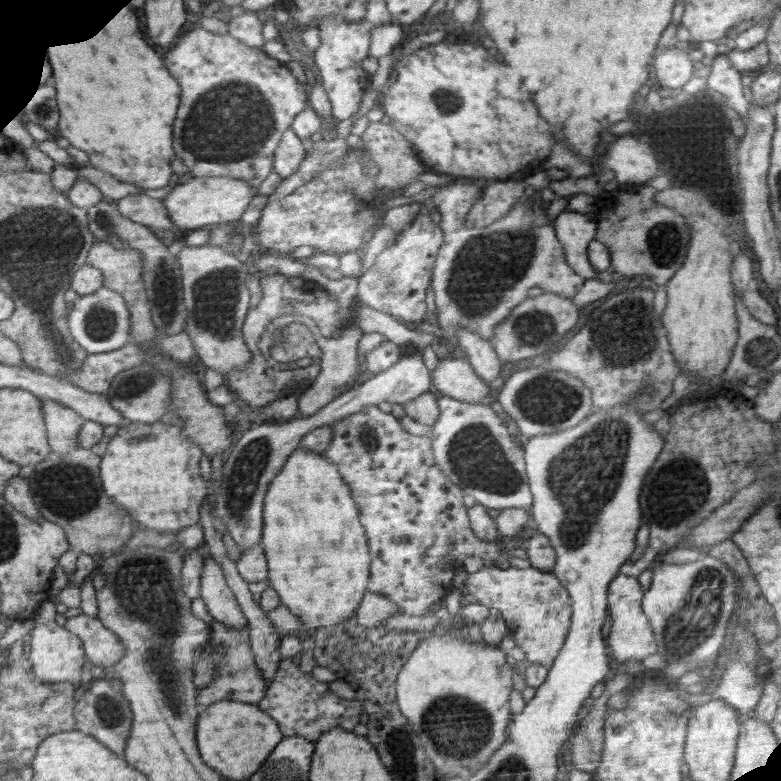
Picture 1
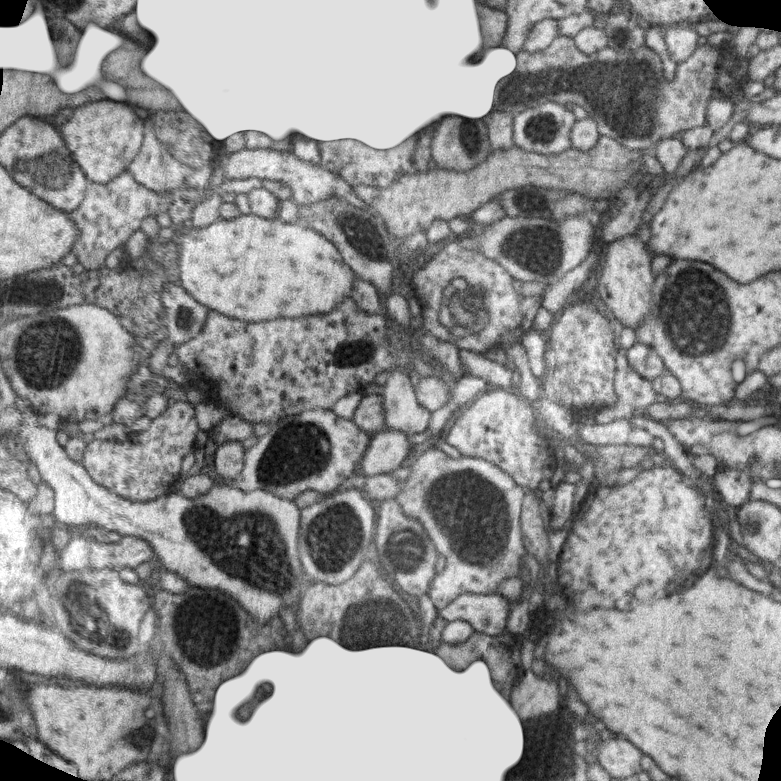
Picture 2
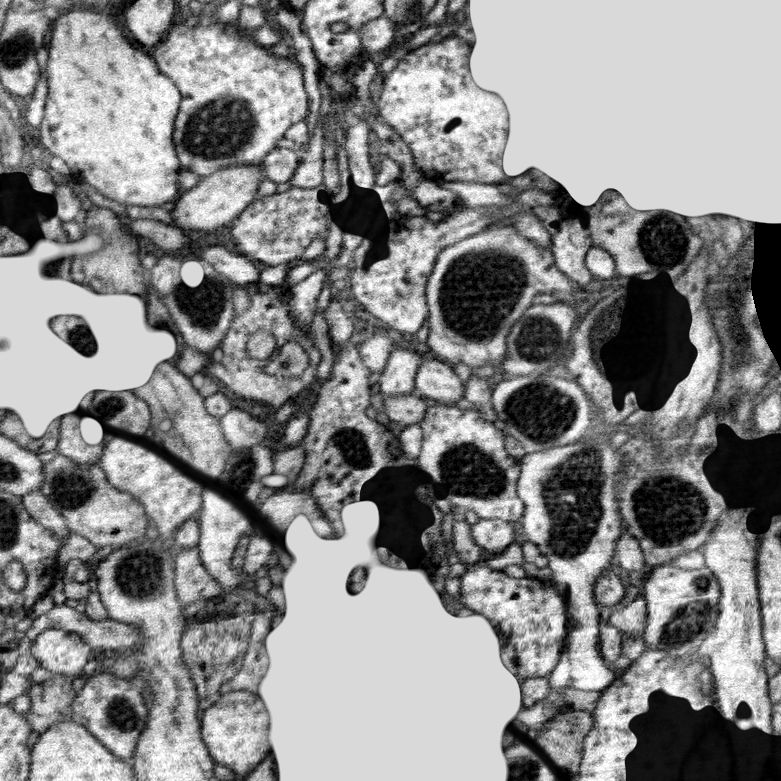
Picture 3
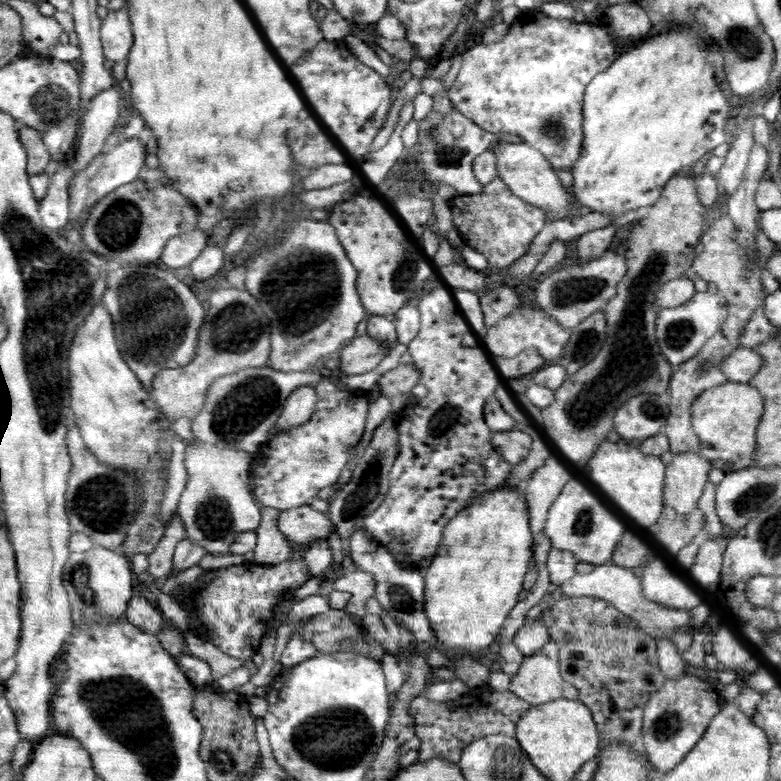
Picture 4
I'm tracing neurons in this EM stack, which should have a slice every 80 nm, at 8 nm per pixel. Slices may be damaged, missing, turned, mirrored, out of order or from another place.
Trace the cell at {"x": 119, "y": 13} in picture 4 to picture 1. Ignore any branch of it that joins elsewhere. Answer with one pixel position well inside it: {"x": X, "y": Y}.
{"x": 673, "y": 67}

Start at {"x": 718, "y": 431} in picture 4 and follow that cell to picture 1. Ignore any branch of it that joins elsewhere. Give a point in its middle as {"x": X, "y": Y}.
{"x": 17, "y": 428}

